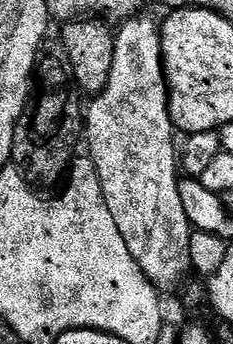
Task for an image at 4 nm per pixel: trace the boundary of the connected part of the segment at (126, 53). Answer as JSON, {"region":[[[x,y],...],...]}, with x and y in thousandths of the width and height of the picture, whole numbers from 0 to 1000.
{"region":[[[575,47],[515,67],[511,84],[498,90],[485,116],[494,163],[476,186],[476,215],[442,267],[386,294],[399,297],[386,308],[378,299],[373,328],[356,343],[356,390],[369,404],[382,398],[373,453],[408,477],[408,500],[425,500],[425,535],[442,547],[442,581],[459,593],[459,616],[476,616],[481,634],[494,637],[494,654],[506,657],[511,674],[528,686],[528,701],[545,706],[562,744],[579,744],[605,788],[639,805],[661,831],[704,837],[704,831],[751,828],[794,794],[815,794],[828,669],[803,640],[803,616],[785,616],[785,593],[768,581],[768,424],[751,401],[742,413],[751,369],[725,334],[725,253],[708,244],[708,195],[691,186],[691,93],[670,61],[657,67],[648,55],[605,49]]]}

